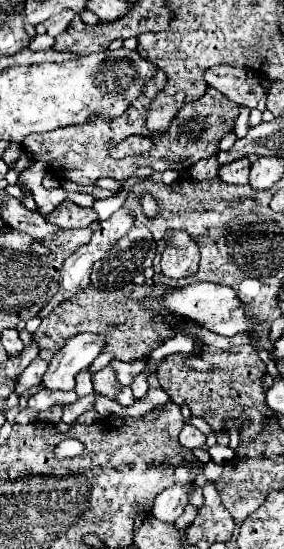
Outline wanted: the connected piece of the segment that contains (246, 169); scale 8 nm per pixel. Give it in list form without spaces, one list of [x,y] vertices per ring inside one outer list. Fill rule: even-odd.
[[[234,161],[220,167],[220,179],[226,183],[248,183],[252,163],[250,161]]]

